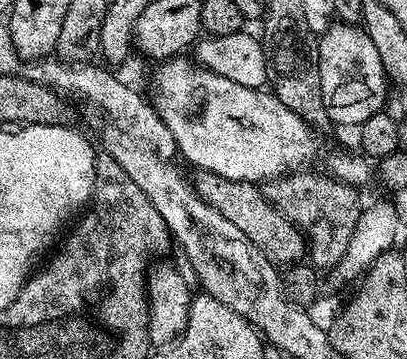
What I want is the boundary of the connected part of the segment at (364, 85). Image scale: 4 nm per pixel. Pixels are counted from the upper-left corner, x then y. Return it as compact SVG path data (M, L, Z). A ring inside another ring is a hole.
M336 23L317 43L319 55L319 79L323 87L323 103L327 107L330 122L336 125L359 127L371 115L382 112L387 100L387 74L364 28L353 23Z

